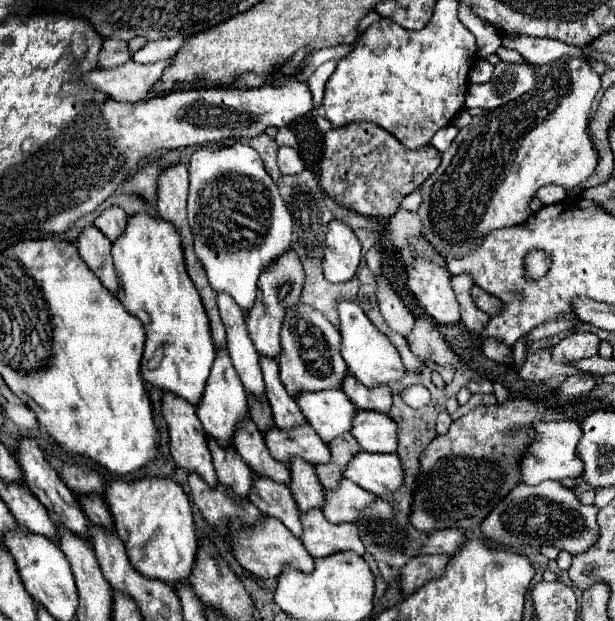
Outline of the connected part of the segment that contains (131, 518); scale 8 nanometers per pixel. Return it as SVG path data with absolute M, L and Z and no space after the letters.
M145 476L137 480L123 480L113 478L105 488L105 502L113 516L113 528L121 536L121 540L127 546L127 556L131 566L141 572L147 578L159 578L169 584L177 584L181 580L187 580L191 574L191 568L195 564L195 552L197 552L197 534L193 524L193 512L187 500L185 490L171 478L159 478L159 476Z

